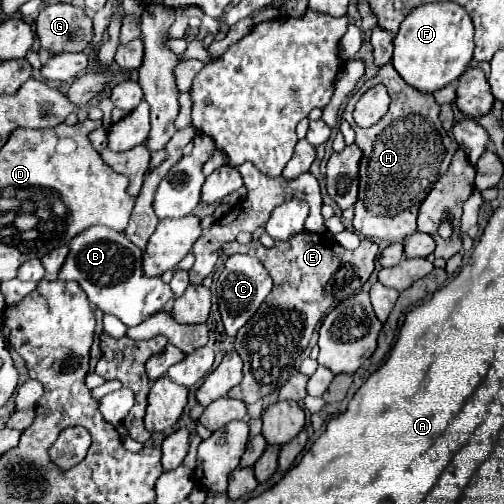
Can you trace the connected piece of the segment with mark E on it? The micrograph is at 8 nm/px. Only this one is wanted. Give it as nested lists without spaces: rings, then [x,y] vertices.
[[[304,230],[288,242],[276,242],[272,248],[264,248],[260,242],[230,242],[222,246],[222,252],[226,256],[240,252],[258,258],[274,280],[272,294],[268,294],[264,306],[256,310],[234,338],[234,350],[244,362],[244,378],[228,396],[238,398],[244,404],[254,404],[274,390],[280,390],[280,386],[298,372],[320,318],[344,298],[360,292],[374,272],[378,246],[364,238],[356,250],[344,250],[330,234],[312,234]]]

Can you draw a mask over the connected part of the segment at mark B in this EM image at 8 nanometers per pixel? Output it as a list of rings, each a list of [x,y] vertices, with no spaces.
[[[92,226],[68,242],[68,258],[60,268],[58,280],[74,280],[86,292],[88,302],[104,314],[120,318],[126,326],[138,326],[150,314],[164,308],[172,290],[160,278],[144,278],[142,252],[124,236],[124,232]]]

